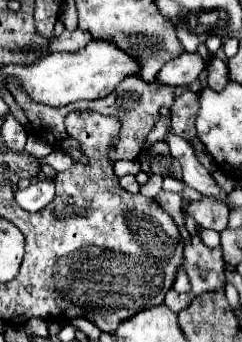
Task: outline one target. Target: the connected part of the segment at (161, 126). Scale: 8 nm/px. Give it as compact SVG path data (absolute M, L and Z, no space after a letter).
M160 115L158 121L156 121L156 125L154 125L154 129L150 131L150 135L148 135L146 141L148 141L148 143L154 143L154 141L158 141L158 139L164 139L166 131L168 131L168 119L166 119L164 115Z

